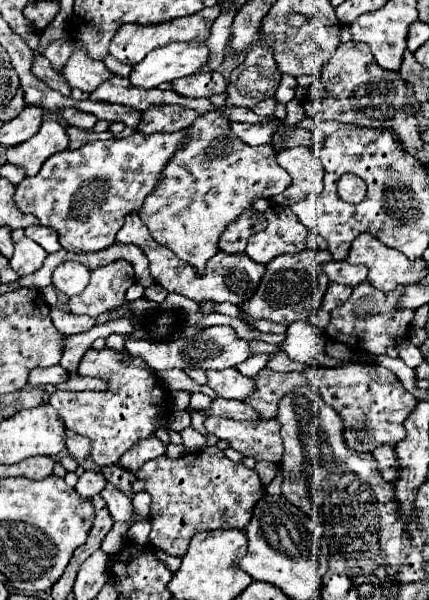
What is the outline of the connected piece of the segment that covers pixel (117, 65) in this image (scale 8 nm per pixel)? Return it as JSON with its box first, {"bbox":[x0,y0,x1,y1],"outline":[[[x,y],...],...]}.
{"bbox":[103,54,133,78],"outline":[[[107,54],[103,60],[104,64],[110,69],[110,71],[116,75],[128,78],[133,66],[131,64],[124,64],[116,60],[110,54]]]}

